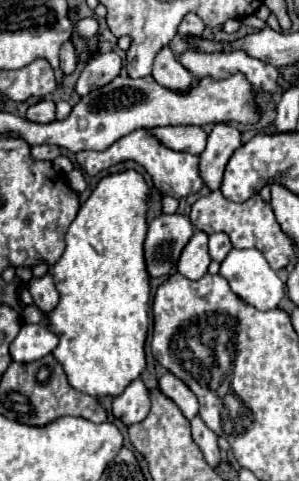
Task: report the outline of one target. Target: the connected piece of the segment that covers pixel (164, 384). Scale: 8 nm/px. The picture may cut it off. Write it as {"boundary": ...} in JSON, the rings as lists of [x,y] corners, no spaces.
{"boundary":[[[171,372],[163,374],[159,378],[159,390],[181,408],[181,412],[183,412],[183,416],[187,420],[191,420],[193,416],[197,416],[197,410],[199,410],[197,398],[195,398],[195,394],[177,376],[173,376]]]}

